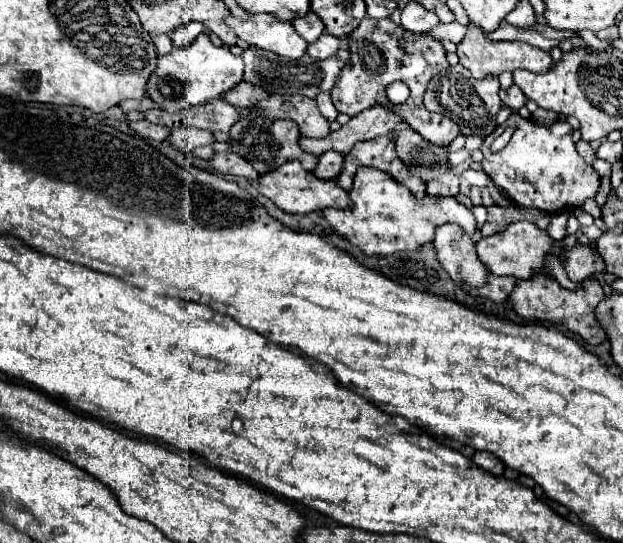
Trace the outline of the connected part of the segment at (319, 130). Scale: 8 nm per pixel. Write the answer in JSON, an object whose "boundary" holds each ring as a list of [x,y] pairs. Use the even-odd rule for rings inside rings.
{"boundary":[[[271,94],[259,108],[263,108],[269,118],[289,118],[297,122],[303,136],[325,138],[331,132],[329,122],[323,118],[313,98],[299,94]]]}

